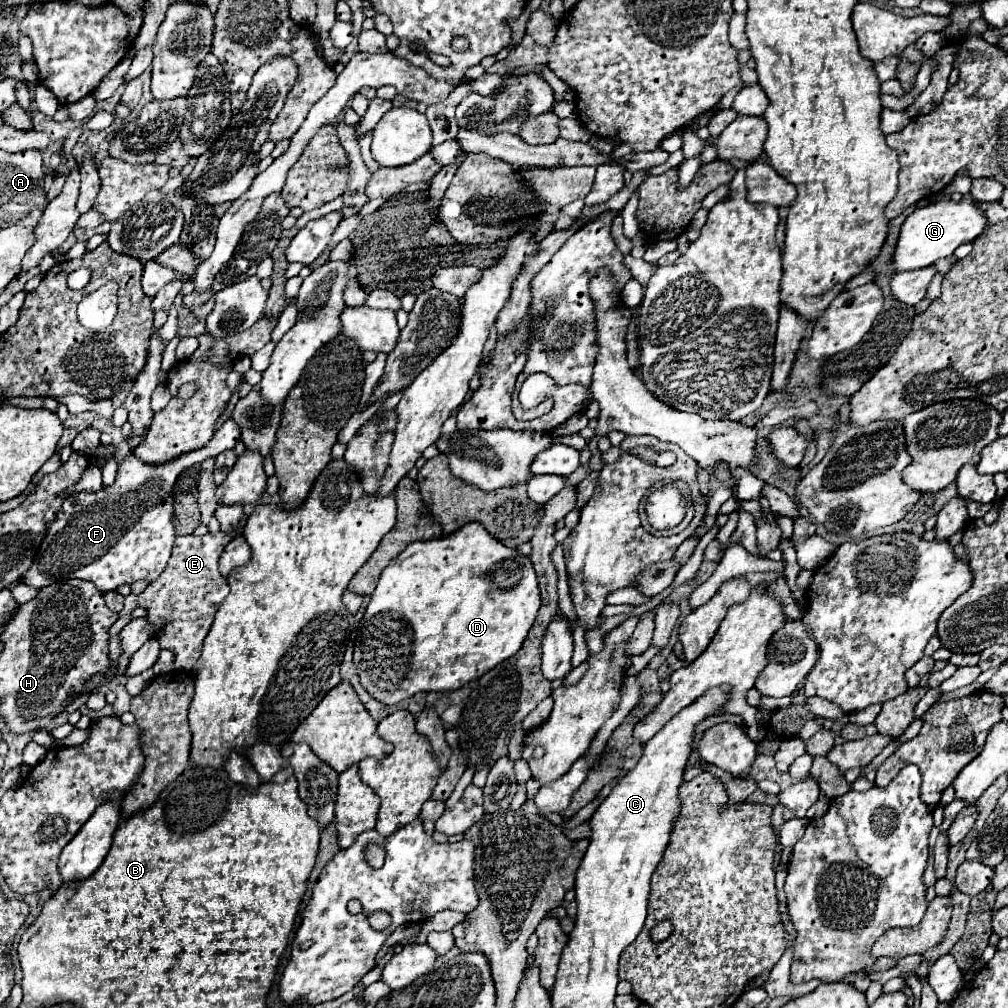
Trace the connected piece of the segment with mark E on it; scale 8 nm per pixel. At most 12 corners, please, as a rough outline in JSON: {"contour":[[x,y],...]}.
{"contour":[[242,534],[178,536],[138,596],[154,638],[192,670],[230,588],[218,572]]}

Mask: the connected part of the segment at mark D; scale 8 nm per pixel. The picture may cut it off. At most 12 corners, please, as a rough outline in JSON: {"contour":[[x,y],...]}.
{"contour":[[470,522],[384,568],[354,650],[388,706],[514,656],[530,558]]}

